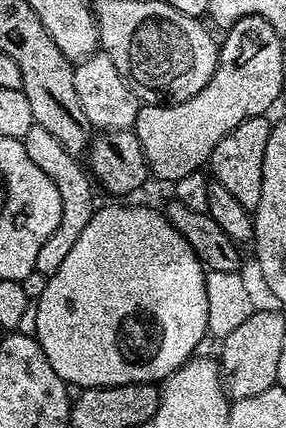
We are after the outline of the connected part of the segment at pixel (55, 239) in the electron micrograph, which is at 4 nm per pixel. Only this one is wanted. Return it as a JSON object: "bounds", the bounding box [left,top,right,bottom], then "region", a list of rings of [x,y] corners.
{"bounds":[21,124,97,277],"region":[[[34,124],[29,130],[29,134],[25,134],[21,139],[25,146],[25,154],[29,154],[31,161],[44,174],[49,174],[53,186],[57,186],[57,194],[61,194],[61,222],[57,222],[57,230],[53,230],[53,234],[49,234],[49,242],[45,242],[45,246],[41,246],[35,263],[35,271],[49,277],[57,270],[61,270],[61,262],[65,262],[69,250],[73,250],[77,238],[81,238],[85,226],[89,226],[89,222],[97,210],[96,189],[93,187],[93,180],[88,169],[84,165],[82,168],[78,164],[80,161],[77,157],[69,154],[69,150],[65,150],[65,146],[61,146],[61,142],[57,142],[57,138],[53,138],[53,134],[49,134],[49,130],[45,130],[45,126]]]}

